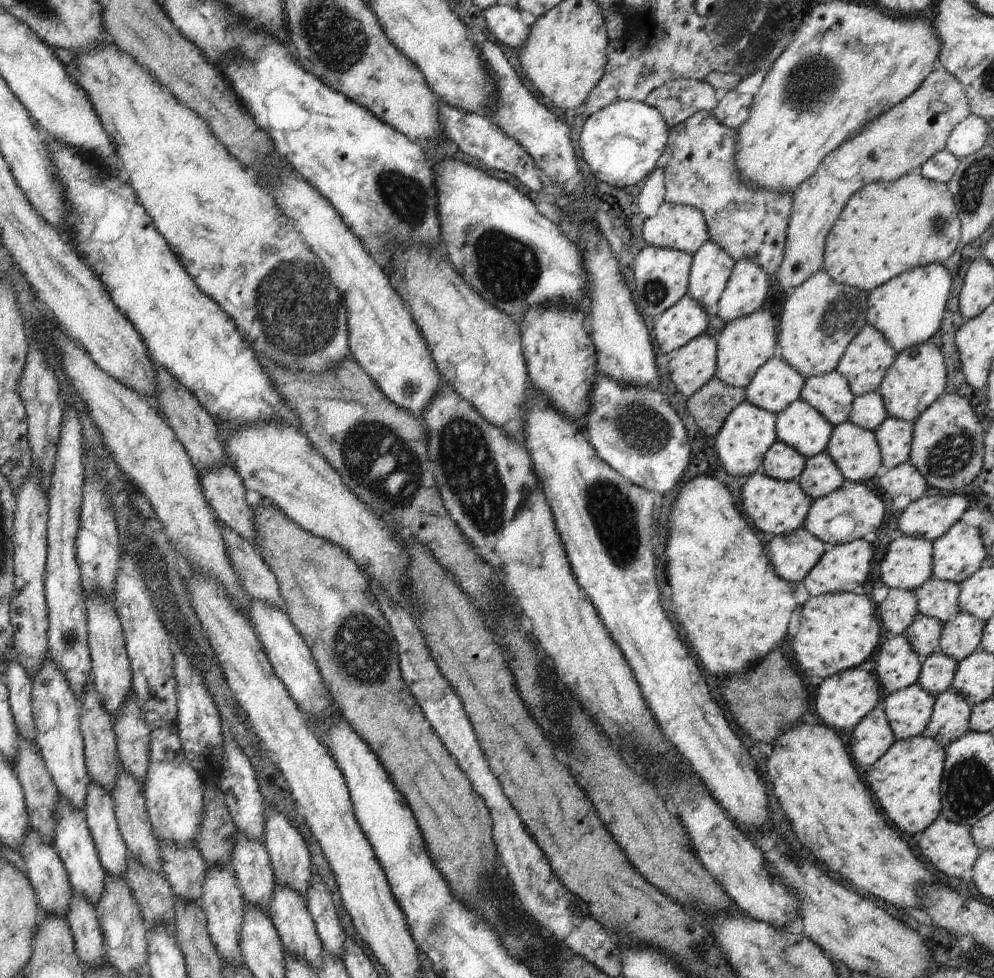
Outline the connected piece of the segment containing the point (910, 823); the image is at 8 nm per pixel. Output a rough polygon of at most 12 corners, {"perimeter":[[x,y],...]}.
{"perimeter":[[897,740],[872,766],[890,824],[916,834],[941,814],[945,747]]}

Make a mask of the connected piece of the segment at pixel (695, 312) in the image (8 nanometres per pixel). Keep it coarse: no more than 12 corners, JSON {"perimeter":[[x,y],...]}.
{"perimeter":[[686,293],[654,318],[671,353],[707,331],[709,314]]}

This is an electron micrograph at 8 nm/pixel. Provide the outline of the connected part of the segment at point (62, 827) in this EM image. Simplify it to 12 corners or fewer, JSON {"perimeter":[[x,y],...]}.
{"perimeter":[[60,796],[53,847],[70,886],[96,906],[108,874],[85,813]]}

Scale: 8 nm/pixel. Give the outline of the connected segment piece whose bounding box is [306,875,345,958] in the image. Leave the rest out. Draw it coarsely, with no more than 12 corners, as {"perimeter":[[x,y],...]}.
{"perimeter":[[312,875],[307,909],[324,952],[342,958],[345,931],[332,894]]}

